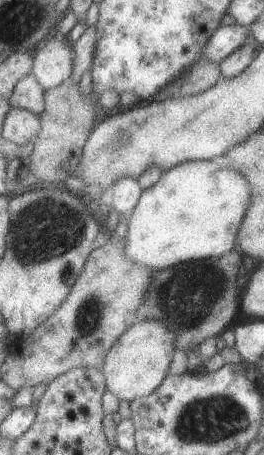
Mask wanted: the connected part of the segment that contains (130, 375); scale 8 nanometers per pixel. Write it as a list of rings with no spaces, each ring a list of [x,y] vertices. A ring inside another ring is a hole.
[[[139,318],[109,351],[105,366],[101,369],[110,393],[114,393],[119,401],[131,402],[156,391],[168,375],[168,368],[176,350],[174,343],[176,335],[166,323]]]

